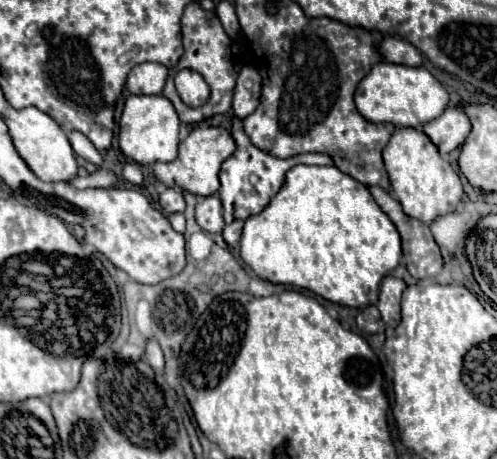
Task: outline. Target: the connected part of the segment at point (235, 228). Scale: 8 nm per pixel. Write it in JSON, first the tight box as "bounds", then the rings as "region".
{"bounds":[224,220,244,246],"region":[[[234,220],[232,224],[228,224],[226,228],[224,228],[224,240],[226,240],[226,244],[228,246],[232,246],[232,244],[236,244],[238,240],[240,240],[240,236],[242,236],[242,226],[244,226],[244,220]]]}

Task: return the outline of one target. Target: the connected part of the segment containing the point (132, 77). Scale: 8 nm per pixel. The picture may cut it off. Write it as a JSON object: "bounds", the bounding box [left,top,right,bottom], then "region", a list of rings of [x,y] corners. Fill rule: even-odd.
{"bounds":[126,62,168,94],"region":[[[158,62],[136,64],[126,80],[126,88],[132,94],[162,94],[168,68]]]}

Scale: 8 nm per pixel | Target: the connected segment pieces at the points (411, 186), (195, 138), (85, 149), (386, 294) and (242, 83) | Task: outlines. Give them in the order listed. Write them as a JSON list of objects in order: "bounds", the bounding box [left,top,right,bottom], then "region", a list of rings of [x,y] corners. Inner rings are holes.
[{"bounds":[382,128,464,224],"region":[[[396,128],[382,150],[382,158],[392,184],[392,192],[408,216],[432,224],[436,218],[456,210],[456,204],[464,194],[460,178],[450,162],[438,154],[438,148],[422,130]]]},{"bounds":[152,126,234,196],"region":[[[206,126],[206,128],[194,128],[186,140],[180,142],[178,146],[178,158],[162,164],[156,162],[152,166],[158,182],[174,188],[180,186],[186,192],[198,194],[198,196],[210,196],[218,192],[218,168],[220,164],[234,152],[234,140],[230,138],[230,132],[226,128],[216,128],[216,126]]]},{"bounds":[68,132,104,166],"region":[[[70,132],[68,134],[68,140],[70,140],[70,144],[72,144],[72,148],[74,148],[74,152],[78,156],[82,156],[84,160],[88,160],[88,162],[92,162],[96,166],[102,166],[104,164],[104,156],[94,148],[94,144],[84,134]]]},{"bounds":[378,276,406,328],"region":[[[386,276],[382,280],[378,310],[382,314],[384,324],[390,328],[396,328],[400,322],[400,296],[402,296],[404,288],[406,288],[404,280],[400,280],[396,276]]]},{"bounds":[232,66,262,118],"region":[[[244,66],[236,80],[234,102],[232,102],[234,114],[238,114],[240,118],[252,114],[260,102],[260,92],[262,92],[262,76],[258,74],[256,68]]]}]

